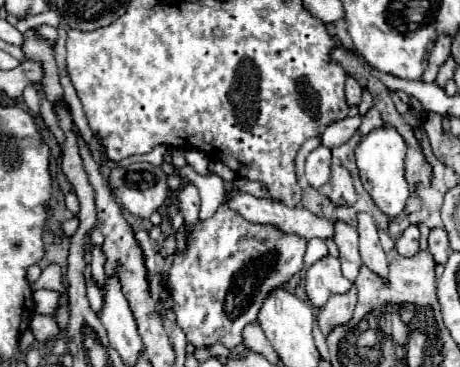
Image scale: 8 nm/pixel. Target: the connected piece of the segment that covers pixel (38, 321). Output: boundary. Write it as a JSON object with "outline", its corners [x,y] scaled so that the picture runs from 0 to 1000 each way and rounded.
{"outline":[[[85,853],[72,858],[67,896],[72,896],[72,907],[76,907],[80,918],[93,918],[93,913],[124,913],[124,907],[128,907],[124,875],[120,875],[111,858],[85,858]]]}

